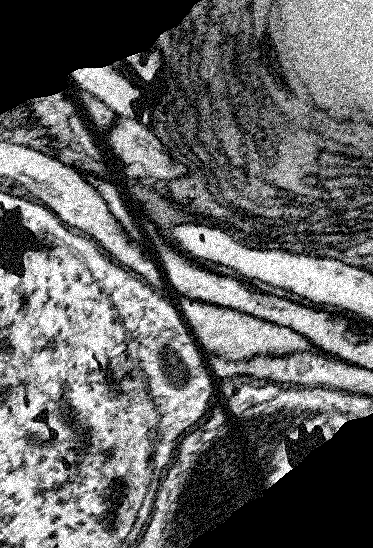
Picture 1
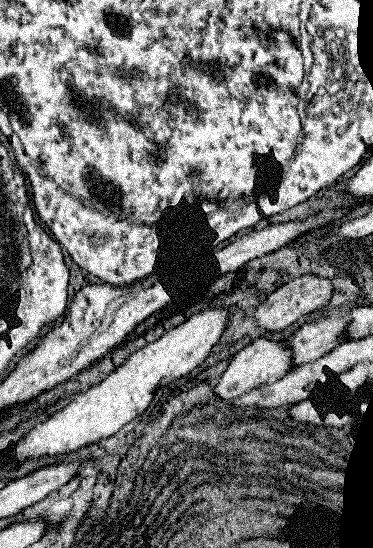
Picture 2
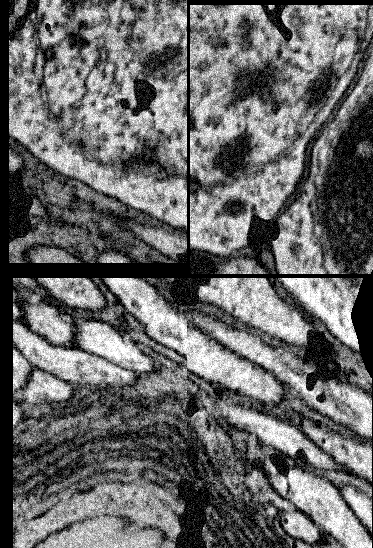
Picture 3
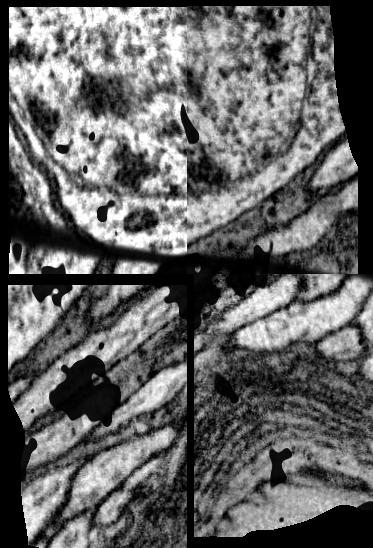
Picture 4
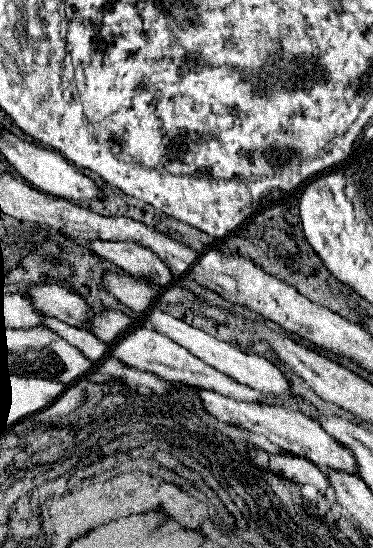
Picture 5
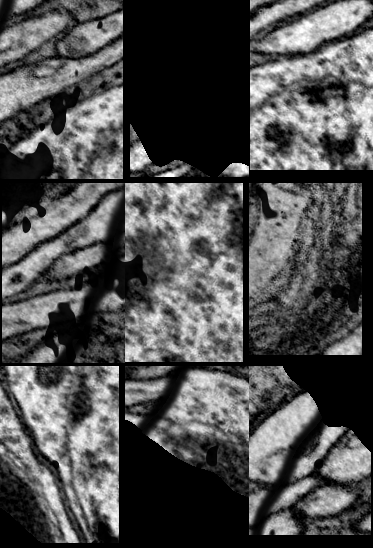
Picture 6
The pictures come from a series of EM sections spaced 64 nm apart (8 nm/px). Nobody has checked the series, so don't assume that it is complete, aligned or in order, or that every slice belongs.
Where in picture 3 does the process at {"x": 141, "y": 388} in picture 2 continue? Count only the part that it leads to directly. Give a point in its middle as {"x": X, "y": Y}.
{"x": 203, "y": 356}

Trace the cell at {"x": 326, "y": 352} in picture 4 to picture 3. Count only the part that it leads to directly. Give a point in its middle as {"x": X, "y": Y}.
{"x": 45, "y": 389}

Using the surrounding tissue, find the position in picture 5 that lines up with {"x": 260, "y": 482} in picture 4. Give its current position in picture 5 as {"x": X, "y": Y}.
{"x": 179, "y": 509}

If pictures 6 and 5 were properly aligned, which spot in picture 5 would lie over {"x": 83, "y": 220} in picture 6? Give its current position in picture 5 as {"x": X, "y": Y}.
{"x": 202, "y": 381}

